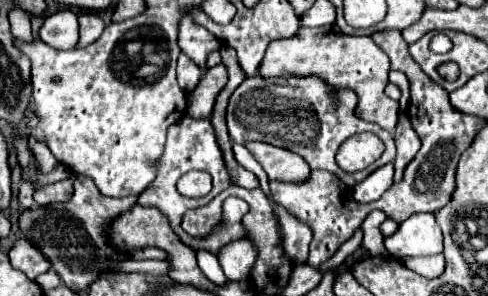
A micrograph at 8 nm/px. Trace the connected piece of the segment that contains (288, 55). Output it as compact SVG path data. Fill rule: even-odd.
M330 25L320 29L300 27L294 37L272 41L260 63L258 75L266 79L312 73L326 79L334 87L350 87L358 95L358 117L394 133L398 123L398 101L392 101L384 93L384 87L388 85L388 71L388 55L370 37L344 35L336 25Z

